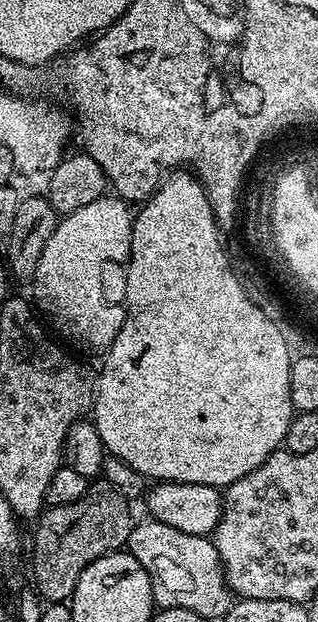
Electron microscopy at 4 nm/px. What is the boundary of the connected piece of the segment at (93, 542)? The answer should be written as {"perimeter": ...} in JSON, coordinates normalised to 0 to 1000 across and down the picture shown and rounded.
{"perimeter":[[[355,785],[286,786],[226,810],[145,814],[113,834],[107,852],[107,900],[119,949],[148,969],[208,968],[230,961],[252,920],[330,891],[381,886],[406,873],[409,850],[428,842],[409,834],[412,809]]]}

